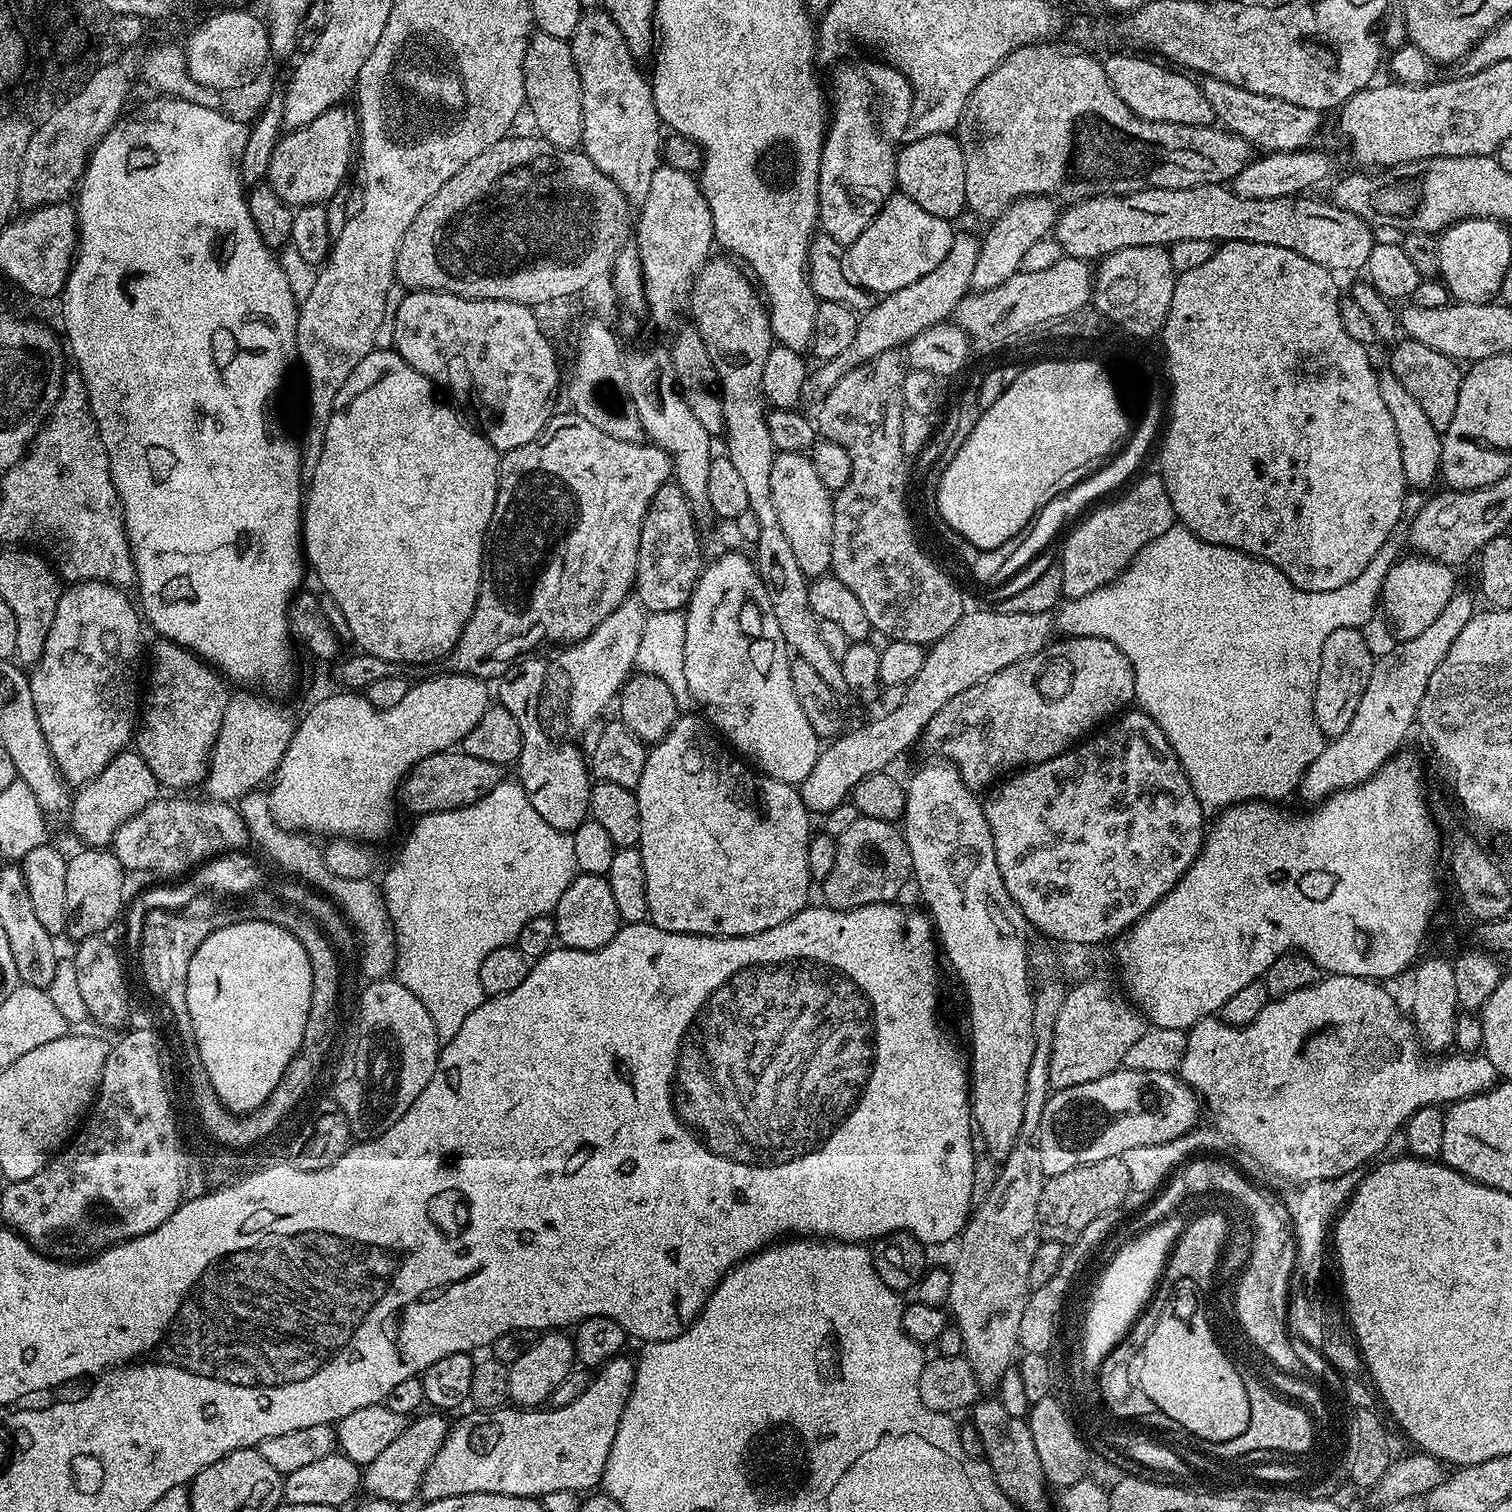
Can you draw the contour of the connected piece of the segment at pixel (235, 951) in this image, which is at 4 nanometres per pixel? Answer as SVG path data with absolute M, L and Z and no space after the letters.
M241 919L236 924L222 926L222 930L214 930L198 950L194 950L194 958L190 958L190 970L186 974L186 1006L190 1012L190 1021L193 1022L193 1036L196 1039L198 1054L201 1055L206 1074L209 1075L210 1086L221 1102L221 1106L233 1114L245 1114L258 1111L263 1103L270 1098L271 1092L279 1084L284 1071L290 1066L296 1053L303 1048L303 1031L306 1028L307 1016L311 1006L312 974L311 964L302 942L291 932L280 925L268 921Z

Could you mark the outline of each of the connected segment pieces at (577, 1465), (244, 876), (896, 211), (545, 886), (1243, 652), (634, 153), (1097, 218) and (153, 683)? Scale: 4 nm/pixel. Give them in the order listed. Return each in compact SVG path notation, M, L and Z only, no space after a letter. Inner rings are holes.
M621 1354L609 1360L591 1377L586 1390L582 1390L574 1402L561 1408L548 1406L543 1410L525 1410L519 1406L505 1406L492 1412L472 1410L469 1416L462 1417L457 1424L453 1423L420 1483L423 1499L441 1500L479 1492L542 1498L550 1494L550 1490L584 1494L592 1490L587 1488L595 1484L597 1487L603 1481L606 1458L610 1458L610 1446L614 1446L614 1434L618 1434L618 1422L622 1422L622 1410L626 1410L636 1377L635 1363L626 1357Z
M238 851L230 853L221 853L217 857L212 857L211 860L205 861L195 869L188 877L177 881L174 886L162 886L160 888L152 888L144 891L140 896L136 897L133 902L127 907L124 923L126 922L126 944L132 950L139 949L141 930L144 925L146 914L150 909L166 909L168 911L179 911L201 890L207 890L209 893L218 896L236 896L243 897L248 888L252 887L259 879L260 868L255 857L248 856L249 853ZM226 894L226 895L222 895Z
M893 194L879 205L874 219L862 234L858 234L858 242L847 245L846 248L846 268L850 273L851 279L864 287L872 294L887 294L894 290L902 290L902 286L910 286L910 282L918 282L918 278L930 274L942 258L950 250L954 239L953 225L942 218L934 218L934 214L926 214L918 202L910 202L910 198Z
M502 782L498 786L494 786L494 790L490 790L490 794L486 794L481 800L470 806L429 812L421 815L417 820L420 821L413 826L408 841L400 848L401 856L393 862L392 869L382 876L383 895L386 910L389 911L389 916L393 920L396 935L395 979L399 980L402 986L406 986L406 990L410 990L410 994L414 994L418 998L418 1002L422 1002L422 1006L426 1006L427 1013L434 1021L435 1032L441 1043L445 1044L450 1038L454 1038L455 1034L458 1034L459 1028L466 1022L466 1018L470 1014L474 1014L474 1010L478 1010L478 1006L482 1006L485 1002L486 997L482 990L480 971L486 954L490 954L490 950L509 947L518 938L522 926L526 922L530 922L530 918L555 913L562 894L566 894L566 890L576 879L578 869L571 835L554 830L554 826L550 826L550 822L546 822L546 818L542 818L542 814L538 814L538 810L534 810L534 806L530 806L530 798L525 794L524 788L519 782L512 782L512 784Z
M1173 526L1170 530L1166 530L1166 534L1158 534L1158 538L1154 538L1146 546L1142 546L1142 550L1134 559L1128 563L1126 571L1121 572L1116 579L1111 580L1106 586L1102 586L1098 590L1094 590L1090 594L1086 594L1077 600L1068 600L1059 605L1058 611L1054 616L1054 624L1057 629L1060 628L1065 637L1071 638L1073 636L1093 636L1094 638L1102 638L1106 642L1114 642L1114 646L1118 646L1122 650L1122 654L1126 654L1126 658L1132 664L1134 670L1134 682L1136 683L1136 694L1134 697L1135 703L1138 705L1139 711L1145 712L1150 718L1154 718L1154 722L1158 722L1160 729L1166 734L1166 738L1170 742L1170 746L1174 750L1174 754L1178 758L1178 762L1182 766L1182 770L1186 774L1186 778L1190 782L1190 786L1194 790L1194 794L1198 798L1198 802L1202 806L1202 810L1206 814L1219 814L1225 808L1232 808L1235 804L1246 804L1249 800L1258 800L1261 802L1280 802L1283 796L1288 796L1297 791L1300 786L1300 780L1306 774L1306 770L1310 766L1310 762L1314 762L1314 758L1318 758L1318 754L1322 754L1326 737L1322 729L1319 728L1318 722L1315 720L1315 688L1319 678L1319 659L1322 658L1323 643L1334 630L1342 627L1364 626L1364 623L1372 616L1372 611L1377 611L1378 601L1380 600L1380 591L1386 582L1386 574L1392 569L1394 561L1388 556L1384 556L1383 550L1378 550L1378 554L1370 562L1370 566L1366 566L1366 570L1362 570L1362 574L1358 574L1358 578L1354 578L1354 582L1350 582L1346 586L1338 586L1338 590L1322 590L1321 592L1307 592L1298 586L1294 586L1294 582L1290 582L1290 578L1286 578L1286 574L1282 574L1282 570L1278 570L1270 562L1258 559L1257 556L1248 556L1245 552L1239 552L1237 548L1227 548L1226 546L1218 546L1206 542L1202 538L1198 538L1183 526Z
M603 10L581 11L570 43L581 79L582 151L618 186L629 205L644 204L654 170L662 164L662 121L654 106L649 77L640 73L637 57L630 54L622 30Z
M1224 184L1147 188L1125 196L1095 196L1065 207L1059 213L1054 237L1064 247L1065 257L1089 262L1130 246L1162 248L1190 238L1206 238L1213 242L1237 240L1282 246L1336 274L1363 269L1374 243L1370 225L1327 199L1308 198L1304 194L1286 198L1242 198Z
M166 639L155 642L144 694L149 708L137 727L134 746L161 787L184 790L207 779L208 763L231 695L227 681L207 661Z

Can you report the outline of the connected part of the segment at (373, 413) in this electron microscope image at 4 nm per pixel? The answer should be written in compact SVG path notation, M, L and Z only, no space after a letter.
M373 350L370 354L366 354L366 358L362 358L362 362L358 362L358 366L354 366L350 378L346 378L342 390L338 390L338 398L334 398L334 411L332 411L328 419L326 434L322 442L322 458L318 458L318 466L314 470L314 474L307 481L306 503L302 508L302 547L307 563L310 565L311 571L312 568L316 571L316 576L320 579L321 586L328 591L328 594L326 594L327 599L338 602L338 606L342 610L342 615L346 618L346 626L350 626L351 643L356 643L357 646L360 647L357 649L365 656L382 658L386 662L394 662L401 666L407 666L407 664L428 664L431 660L438 659L439 656L440 659L447 657L448 653L452 651L452 648L458 642L458 638L462 634L462 630L466 626L466 622L470 618L470 614L474 610L476 599L478 598L480 566L484 563L484 537L488 535L488 523L494 514L494 502L498 494L500 456L496 449L493 448L491 442L489 442L487 438L469 427L459 415L456 417L455 414L436 397L436 395L438 395L438 392L432 381L427 380L422 374L418 374L418 370L414 370L414 366L407 364L407 362L405 362L405 360L403 360L394 350Z

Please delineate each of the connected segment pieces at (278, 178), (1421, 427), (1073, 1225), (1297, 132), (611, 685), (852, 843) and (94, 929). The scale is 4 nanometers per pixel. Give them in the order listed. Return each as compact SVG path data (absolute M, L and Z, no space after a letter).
M342 107L330 108L314 118L314 122L291 129L276 143L266 182L293 209L303 204L324 204L349 179L348 167L354 164L354 149L358 144L358 121L355 111L347 112Z
M1384 366L1377 371L1378 390L1382 394L1382 402L1386 402L1386 410L1390 410L1390 418L1394 418L1394 430L1398 430L1398 446L1402 450L1402 470L1405 481L1416 488L1428 488L1440 476L1440 455L1442 454L1442 434L1426 418L1422 406L1408 391L1402 382L1393 374L1391 367Z
M1118 1156L1102 1158L1102 1162L1090 1162L1086 1166L1074 1166L1074 1170L1066 1170L1066 1174L1047 1177L1042 1186L1042 1198L1038 1198L1041 1237L1065 1246L1072 1244L1094 1218L1116 1212L1119 1204L1130 1196L1131 1186L1126 1162Z
M1213 76L1203 77L1199 81L1202 94L1206 94L1206 102L1210 102L1210 110L1214 110L1216 120L1227 131L1241 136L1253 149L1270 152L1299 152L1307 149L1308 144L1316 136L1320 128L1321 113L1306 106L1294 106L1277 96L1263 96L1251 93L1242 86L1234 86L1230 82L1222 82Z
M623 600L585 640L569 644L556 656L556 661L546 668L544 690L546 704L560 715L564 728L588 728L620 695L624 681L633 675L638 652L638 642L642 639L642 626L646 609L639 600Z
M860 816L854 826L836 837L838 854L834 870L822 881L823 903L829 908L861 908L871 904L890 904L913 879L910 850L903 831L895 823Z
M87 846L79 849L73 856L67 857L66 866L66 898L71 905L68 914L68 926L66 929L67 939L79 942L107 933L108 927L121 919L126 908L124 900L124 879L126 873L122 862L110 850L103 848L89 848Z

